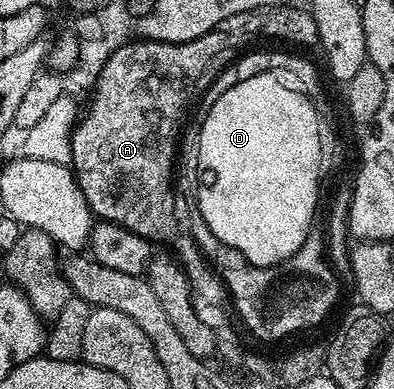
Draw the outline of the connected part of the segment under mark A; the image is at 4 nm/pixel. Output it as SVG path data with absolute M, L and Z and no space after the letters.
M220 28L213 29L212 32L202 35L198 39L190 39L186 43L166 43L165 41L145 41L143 39L129 39L124 44L117 47L109 58L106 59L105 65L98 75L95 86L91 90L92 102L88 105L88 110L83 110L82 116L76 122L76 128L72 130L72 164L70 166L75 174L78 187L82 189L83 195L86 197L86 203L92 209L93 214L97 218L113 221L116 225L124 225L130 231L134 231L134 235L145 237L150 242L169 245L171 252L178 258L184 274L187 276L192 273L192 277L188 280L195 289L200 289L200 293L204 293L204 297L208 297L208 293L212 293L212 301L228 300L229 295L227 289L224 288L223 281L220 280L215 269L208 264L207 257L201 253L196 245L196 240L192 238L191 232L187 228L180 226L180 217L176 214L176 197L172 194L172 164L178 161L178 138L182 133L182 126L185 124L186 118L189 116L184 111L184 97L188 97L188 93L192 93L192 89L201 89L204 93L206 87L210 87L210 83L214 83L214 79L218 79L220 72L232 64L237 57L245 52L246 46L245 34L243 33L227 33Z

